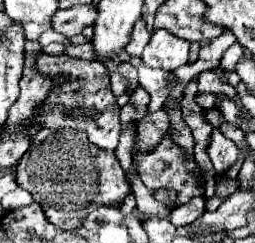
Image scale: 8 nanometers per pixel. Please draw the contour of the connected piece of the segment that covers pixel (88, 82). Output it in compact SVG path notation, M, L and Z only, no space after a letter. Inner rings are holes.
M42 54L38 58L38 70L48 74L50 78L56 74L66 74L68 82L62 86L54 86L48 94L46 102L42 102L38 116L34 118L36 128L48 128L48 130L60 130L60 128L76 128L84 130L92 144L100 146L102 150L116 150L118 138L120 138L120 118L118 118L118 104L116 96L110 90L110 78L108 70L102 62L96 60L82 60L72 56L48 56Z

